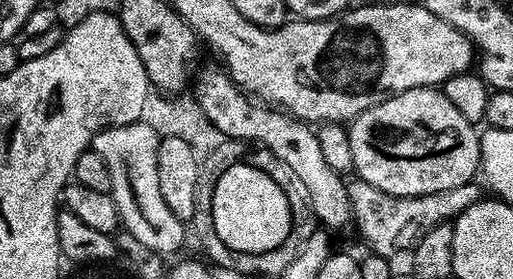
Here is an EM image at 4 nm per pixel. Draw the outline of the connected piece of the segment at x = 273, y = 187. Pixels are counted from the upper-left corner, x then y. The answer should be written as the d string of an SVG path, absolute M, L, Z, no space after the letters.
M246 162L231 165L218 178L211 211L219 238L237 252L273 252L293 232L292 214L283 190L267 173Z

